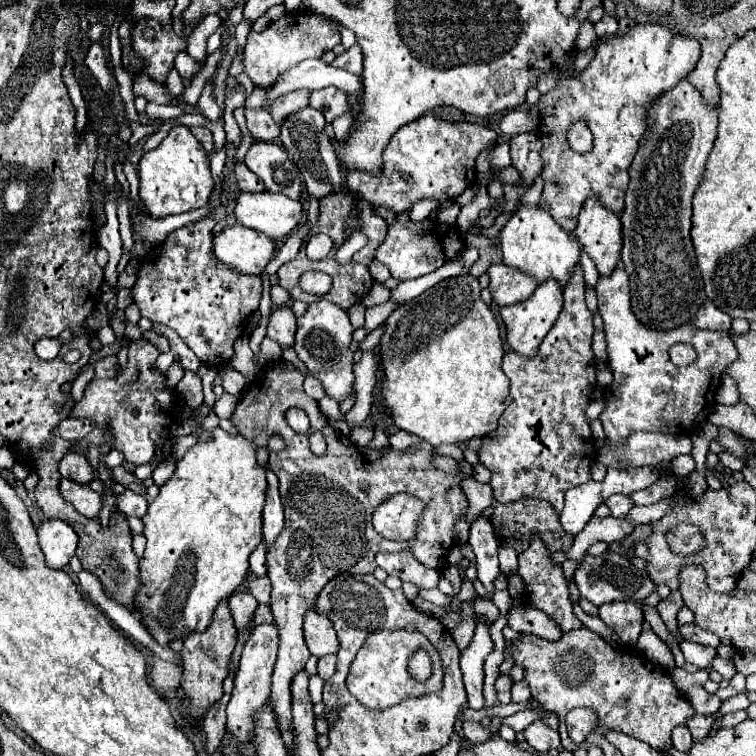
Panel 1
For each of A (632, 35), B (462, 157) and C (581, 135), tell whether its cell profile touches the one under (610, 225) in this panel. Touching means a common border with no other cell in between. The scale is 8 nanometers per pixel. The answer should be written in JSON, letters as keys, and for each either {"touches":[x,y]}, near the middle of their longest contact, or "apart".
{"A":{"touches":[601,203]},"B":"apart","C":"apart"}

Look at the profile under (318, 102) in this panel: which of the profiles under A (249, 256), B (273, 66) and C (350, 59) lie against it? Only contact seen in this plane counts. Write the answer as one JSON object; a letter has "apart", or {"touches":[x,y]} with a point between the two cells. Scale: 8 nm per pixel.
{"A":"apart","B":"apart","C":"apart"}

